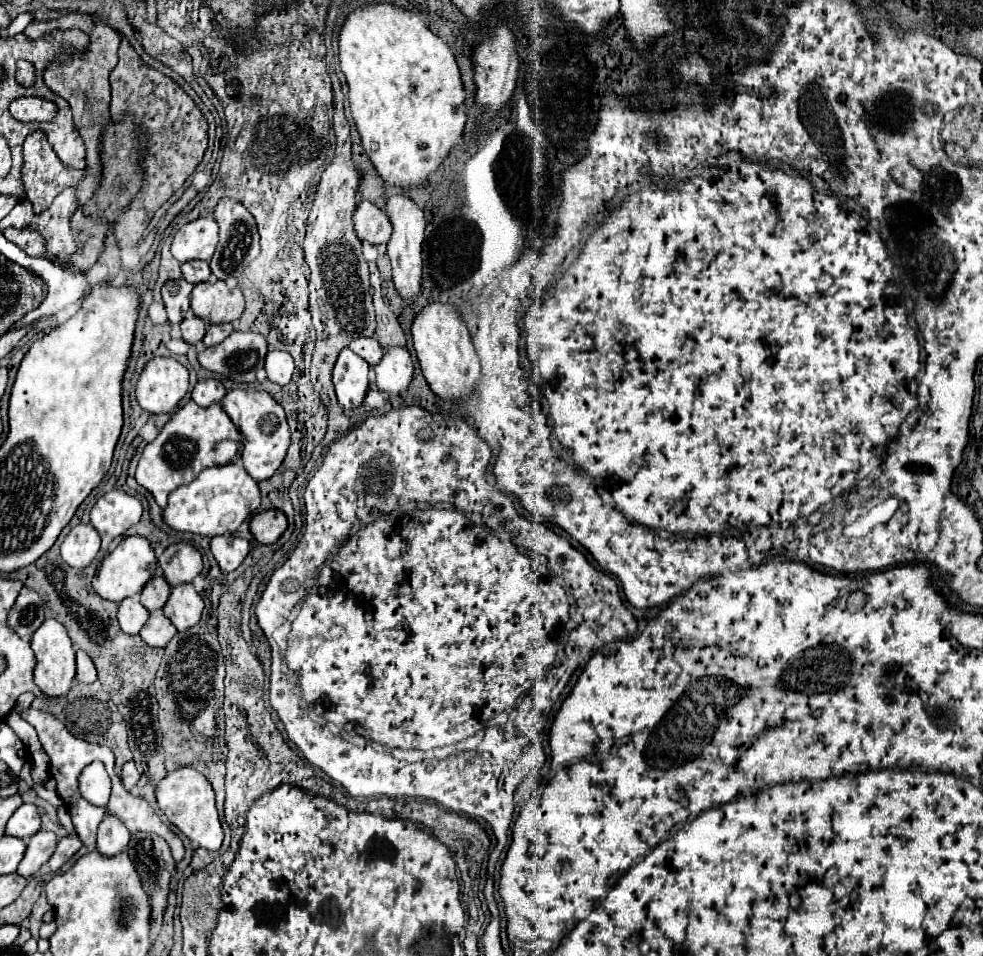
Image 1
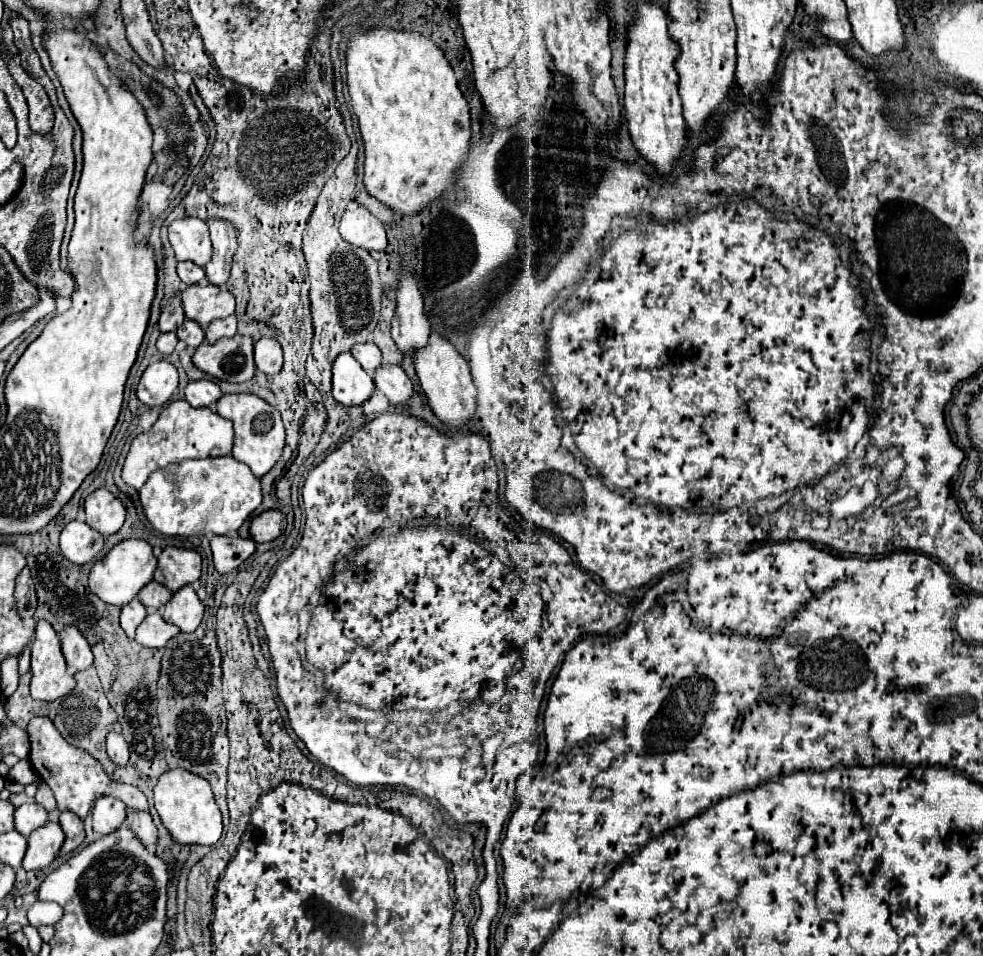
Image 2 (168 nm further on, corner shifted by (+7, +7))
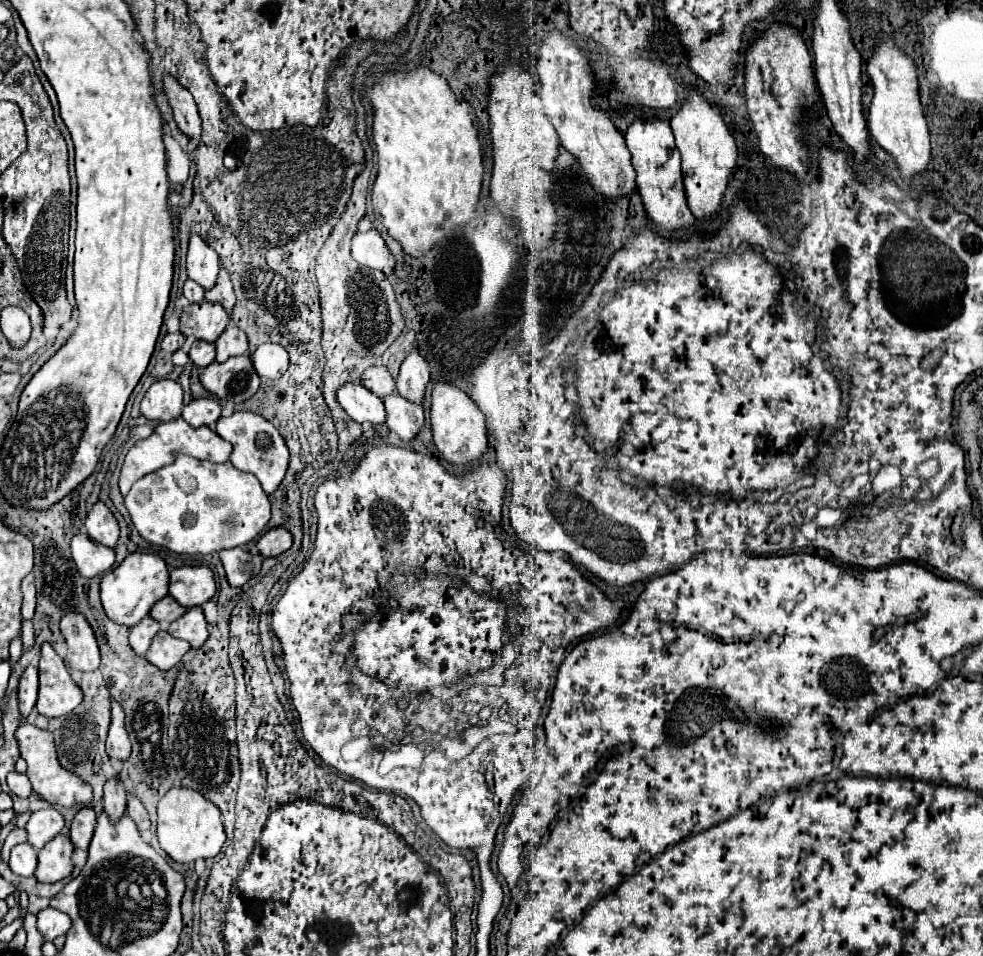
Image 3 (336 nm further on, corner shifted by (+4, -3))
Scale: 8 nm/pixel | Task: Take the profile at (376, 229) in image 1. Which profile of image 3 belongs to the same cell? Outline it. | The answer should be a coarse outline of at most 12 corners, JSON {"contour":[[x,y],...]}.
{"contour":[[376,230],[358,232],[352,258],[390,272],[396,264]]}

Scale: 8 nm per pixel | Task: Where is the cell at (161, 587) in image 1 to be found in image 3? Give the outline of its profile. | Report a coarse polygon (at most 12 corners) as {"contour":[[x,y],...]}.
{"contour":[[172,596],[162,598],[150,612],[160,624],[186,614]]}

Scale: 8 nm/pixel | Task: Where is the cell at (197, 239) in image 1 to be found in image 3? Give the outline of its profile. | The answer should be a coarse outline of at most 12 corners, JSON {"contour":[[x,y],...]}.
{"contour":[[190,236],[186,270],[204,290],[214,288],[218,254]]}

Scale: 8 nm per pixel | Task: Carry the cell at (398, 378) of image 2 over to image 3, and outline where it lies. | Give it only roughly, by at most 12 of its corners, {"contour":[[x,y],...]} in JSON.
{"contour":[[386,396],[386,426],[412,442],[424,426],[422,406]]}

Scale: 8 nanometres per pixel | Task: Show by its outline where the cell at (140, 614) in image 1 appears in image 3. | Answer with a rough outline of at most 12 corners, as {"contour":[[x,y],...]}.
{"contour":[[146,618],[130,628],[130,646],[144,656],[160,624]]}

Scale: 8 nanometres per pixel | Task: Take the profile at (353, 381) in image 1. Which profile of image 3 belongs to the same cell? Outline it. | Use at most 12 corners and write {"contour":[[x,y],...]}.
{"contour":[[344,384],[338,402],[360,424],[384,424],[382,398]]}

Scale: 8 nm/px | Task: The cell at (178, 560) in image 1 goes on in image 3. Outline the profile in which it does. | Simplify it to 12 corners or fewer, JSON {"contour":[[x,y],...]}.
{"contour":[[208,566],[170,572],[170,596],[184,608],[214,594]]}

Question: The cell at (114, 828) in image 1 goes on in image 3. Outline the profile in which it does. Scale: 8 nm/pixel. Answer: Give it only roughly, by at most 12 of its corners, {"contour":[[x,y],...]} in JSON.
{"contour":[[118,776],[104,786],[104,810],[118,820],[126,810],[126,790]]}

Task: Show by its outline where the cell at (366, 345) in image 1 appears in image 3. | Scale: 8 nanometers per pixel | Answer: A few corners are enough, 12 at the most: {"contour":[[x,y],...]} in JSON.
{"contour":[[382,364],[362,374],[362,386],[380,398],[396,392]]}

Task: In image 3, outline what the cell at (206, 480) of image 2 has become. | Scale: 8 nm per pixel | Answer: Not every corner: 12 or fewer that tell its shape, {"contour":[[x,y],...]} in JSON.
{"contour":[[174,452],[124,496],[176,554],[244,546],[270,520],[260,482]]}

